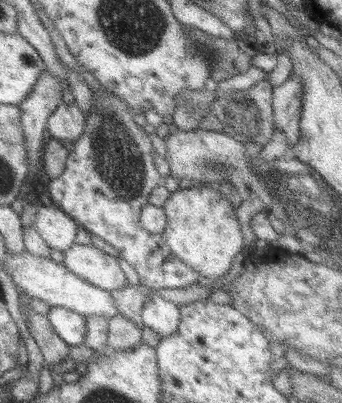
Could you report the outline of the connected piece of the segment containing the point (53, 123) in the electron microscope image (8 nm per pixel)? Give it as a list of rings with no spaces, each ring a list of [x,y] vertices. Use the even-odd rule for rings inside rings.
[[[62,101],[59,109],[48,115],[45,127],[52,139],[72,143],[82,136],[84,123],[84,115],[75,103],[67,104]]]

